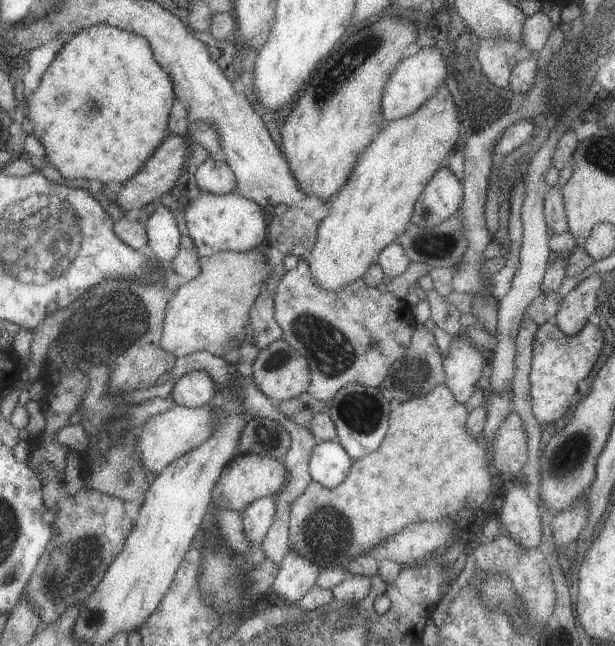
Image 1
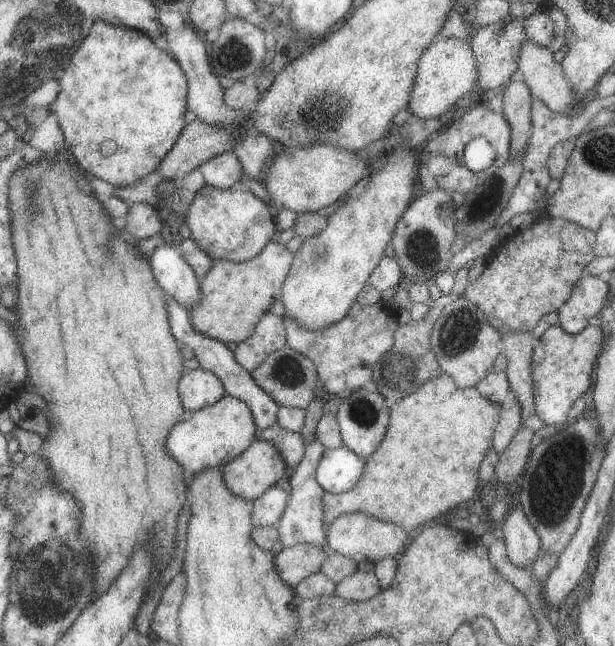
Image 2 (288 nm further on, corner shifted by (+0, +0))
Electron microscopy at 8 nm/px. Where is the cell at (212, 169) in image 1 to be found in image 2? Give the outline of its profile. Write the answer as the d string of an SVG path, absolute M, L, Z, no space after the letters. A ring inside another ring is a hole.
M229 150L201 164L199 172L205 180L205 186L217 188L217 190L237 188L239 182L243 180L243 166Z

